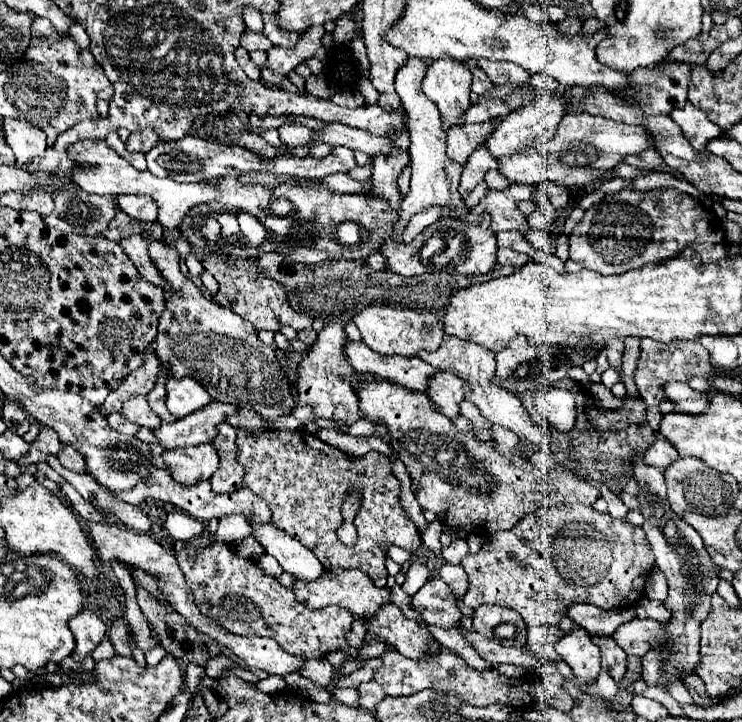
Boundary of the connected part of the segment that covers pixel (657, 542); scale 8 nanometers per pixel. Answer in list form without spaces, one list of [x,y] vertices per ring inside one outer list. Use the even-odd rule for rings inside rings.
[[[635,454],[633,462],[635,462],[633,476],[639,484],[639,492],[635,498],[639,500],[639,512],[645,516],[643,530],[655,554],[657,568],[665,572],[665,578],[669,580],[669,596],[665,600],[665,606],[673,612],[673,618],[667,622],[669,634],[673,636],[673,640],[669,640],[669,646],[673,648],[663,648],[663,650],[677,652],[677,658],[661,652],[649,652],[647,656],[641,658],[643,680],[649,686],[653,686],[653,684],[667,684],[669,676],[691,672],[699,662],[699,622],[709,614],[711,594],[717,590],[719,576],[715,574],[715,564],[711,556],[703,548],[701,536],[669,508],[669,502],[665,498],[663,472],[655,466],[649,466],[643,454]]]

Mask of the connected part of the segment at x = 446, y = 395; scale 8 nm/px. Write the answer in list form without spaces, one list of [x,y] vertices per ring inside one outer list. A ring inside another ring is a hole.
[[[439,370],[435,376],[431,376],[427,390],[429,390],[429,398],[439,406],[439,410],[445,416],[455,418],[459,416],[461,402],[471,392],[471,386],[459,376],[455,376],[453,372]]]

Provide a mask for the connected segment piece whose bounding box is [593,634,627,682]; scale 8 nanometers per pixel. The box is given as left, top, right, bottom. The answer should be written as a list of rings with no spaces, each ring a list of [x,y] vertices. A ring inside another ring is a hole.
[[[595,634],[593,642],[601,650],[601,666],[615,678],[615,682],[621,682],[627,670],[627,654],[623,652],[623,648],[617,646],[613,636],[603,634]]]

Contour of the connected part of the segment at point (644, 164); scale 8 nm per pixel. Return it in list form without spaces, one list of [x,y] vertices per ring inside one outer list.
[[[649,148],[649,152],[641,152],[641,156],[633,156],[633,160],[627,160],[627,164],[639,170],[659,170],[665,162],[655,148]]]

